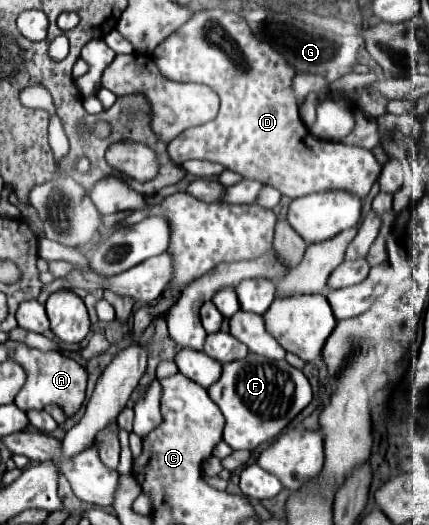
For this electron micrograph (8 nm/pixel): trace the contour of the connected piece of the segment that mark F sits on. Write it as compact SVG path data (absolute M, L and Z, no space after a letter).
M255 353L223 365L221 379L213 383L207 393L227 419L223 441L227 441L233 449L247 451L273 441L311 403L313 397L311 385L299 369L291 367L285 359L273 361Z

